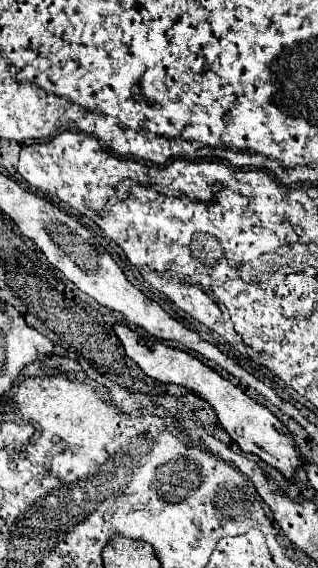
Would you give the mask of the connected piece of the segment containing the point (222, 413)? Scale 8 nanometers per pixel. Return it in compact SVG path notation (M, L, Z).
M117 322L113 326L117 338L121 340L125 354L151 378L159 380L159 382L169 382L169 384L179 384L179 386L187 386L189 390L193 390L195 394L199 394L203 400L207 400L221 426L225 428L225 432L241 446L243 452L247 454L255 454L261 460L265 460L269 466L277 468L285 478L291 478L295 468L301 466L301 454L289 434L289 430L283 426L283 422L279 422L265 406L257 404L255 400L251 400L243 390L239 390L235 384L231 384L227 378L223 378L219 372L211 370L209 366L205 366L199 358L173 348L173 346L165 346L161 342L151 342L145 340L143 336L139 336L135 330L127 328L125 324Z

